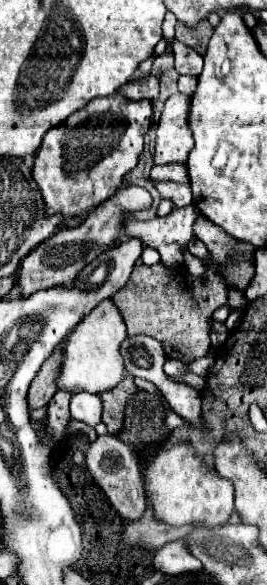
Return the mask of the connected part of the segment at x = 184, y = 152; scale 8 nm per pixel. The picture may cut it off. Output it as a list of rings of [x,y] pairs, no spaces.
[[[174,94],[166,100],[162,116],[158,120],[156,144],[154,144],[154,164],[186,164],[190,150],[194,148],[194,138],[188,124],[190,96]]]

